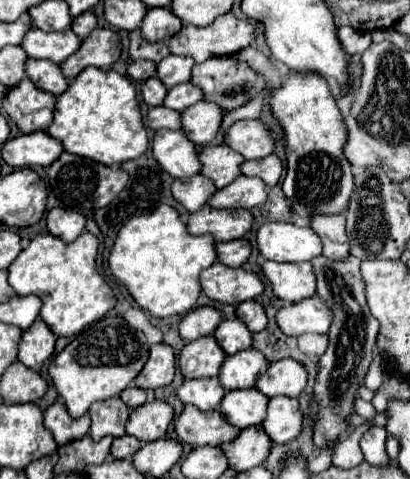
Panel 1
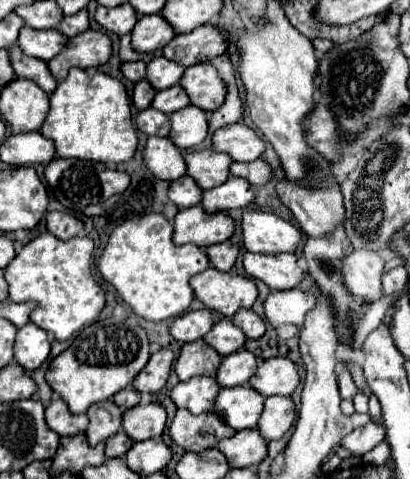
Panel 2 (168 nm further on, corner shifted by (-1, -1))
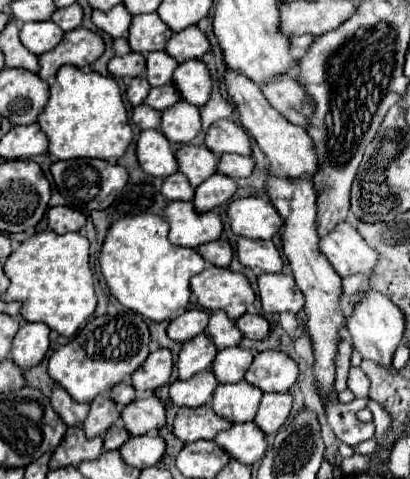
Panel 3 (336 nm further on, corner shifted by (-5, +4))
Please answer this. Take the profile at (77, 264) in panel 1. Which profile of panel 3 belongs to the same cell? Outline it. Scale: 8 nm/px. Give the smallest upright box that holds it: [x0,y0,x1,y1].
[4,232,98,336]

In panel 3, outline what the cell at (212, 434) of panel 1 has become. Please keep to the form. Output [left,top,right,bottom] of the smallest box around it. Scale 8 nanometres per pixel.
[174,406,232,444]

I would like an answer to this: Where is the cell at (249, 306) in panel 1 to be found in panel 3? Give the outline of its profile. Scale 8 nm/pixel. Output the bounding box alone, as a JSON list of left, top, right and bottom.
[236,312,270,340]

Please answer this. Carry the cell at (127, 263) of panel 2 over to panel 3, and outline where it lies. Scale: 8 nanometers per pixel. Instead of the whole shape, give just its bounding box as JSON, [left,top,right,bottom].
[100,214,206,322]

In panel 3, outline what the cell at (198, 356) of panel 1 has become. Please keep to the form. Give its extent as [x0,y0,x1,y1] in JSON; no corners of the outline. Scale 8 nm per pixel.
[176,334,218,380]

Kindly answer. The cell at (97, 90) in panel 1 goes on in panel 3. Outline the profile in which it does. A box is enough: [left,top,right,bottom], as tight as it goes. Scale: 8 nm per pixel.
[38,66,134,160]

